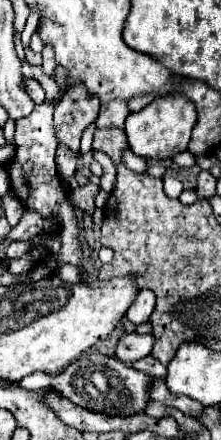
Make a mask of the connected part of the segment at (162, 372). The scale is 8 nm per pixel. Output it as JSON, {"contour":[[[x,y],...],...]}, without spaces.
{"contour":[[[147,355],[147,357],[139,359],[139,361],[133,361],[131,367],[137,369],[137,371],[143,371],[143,373],[149,373],[149,375],[153,375],[153,377],[165,377],[165,375],[167,375],[167,367],[161,365],[161,363],[159,363],[155,357],[151,357],[151,355]]]}

